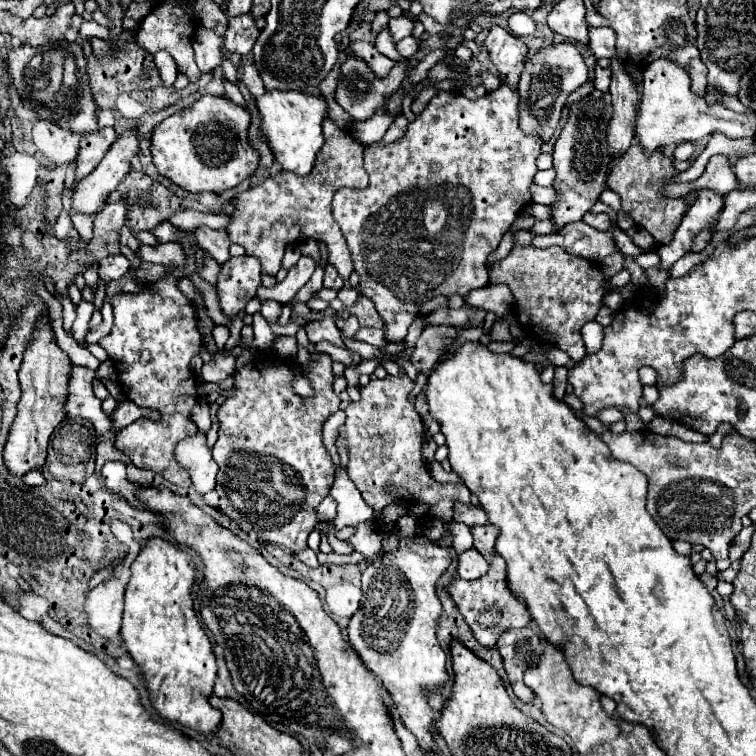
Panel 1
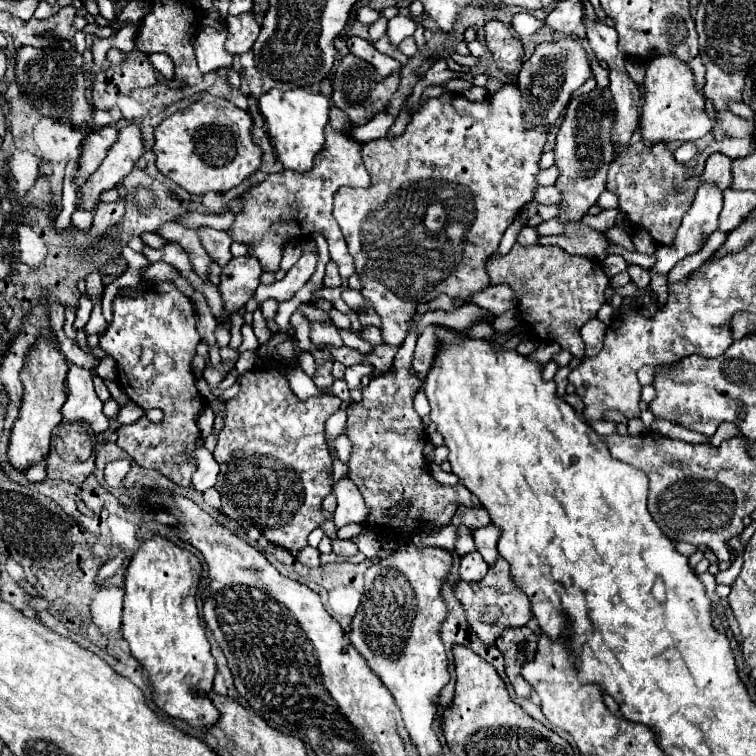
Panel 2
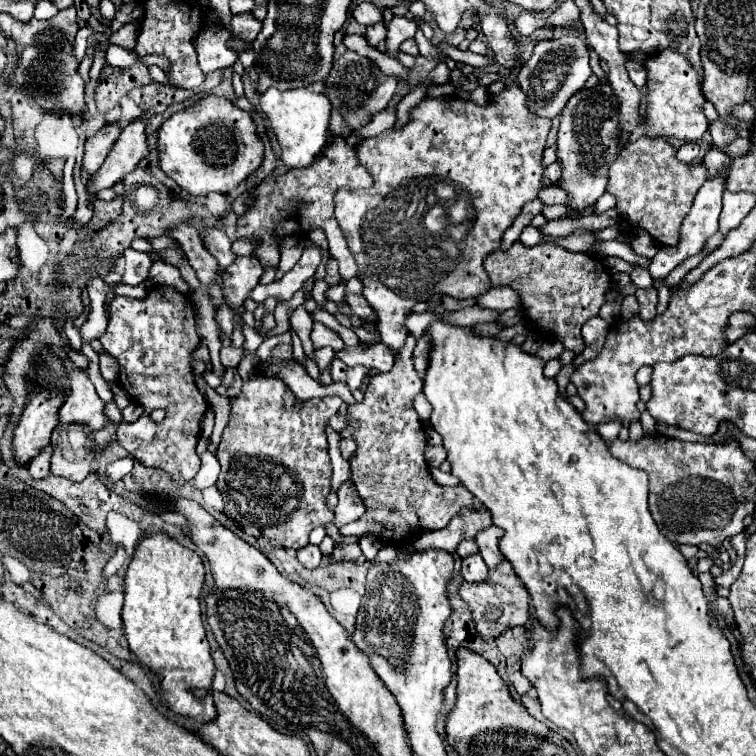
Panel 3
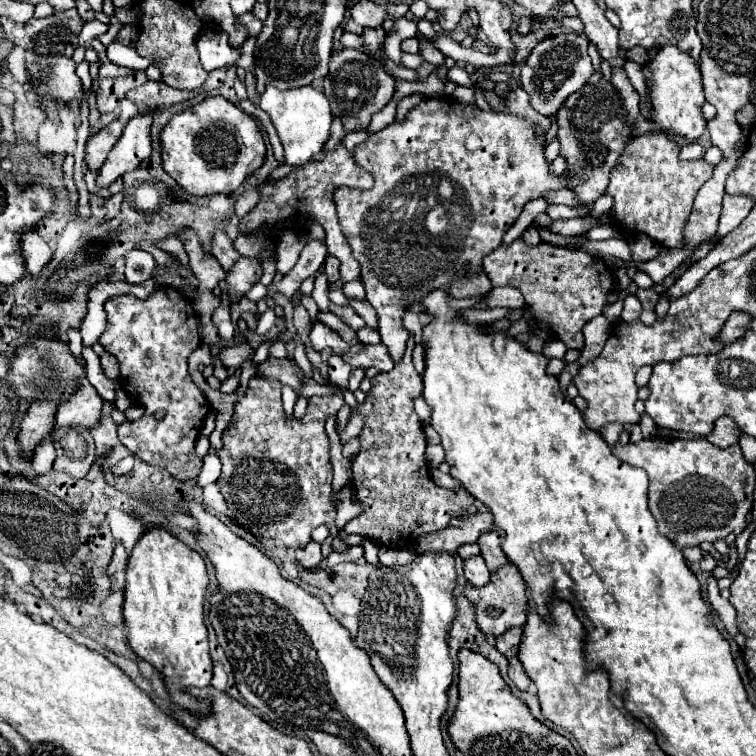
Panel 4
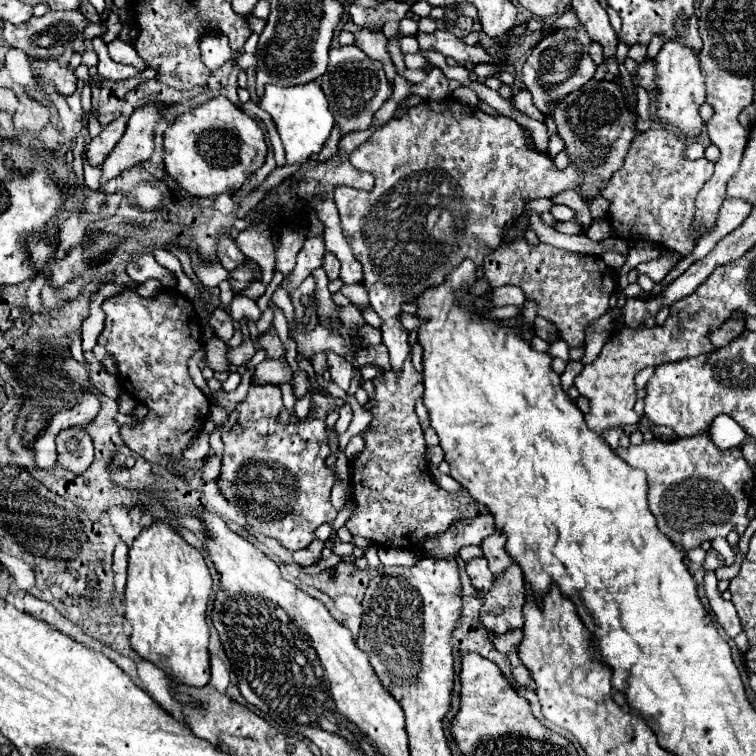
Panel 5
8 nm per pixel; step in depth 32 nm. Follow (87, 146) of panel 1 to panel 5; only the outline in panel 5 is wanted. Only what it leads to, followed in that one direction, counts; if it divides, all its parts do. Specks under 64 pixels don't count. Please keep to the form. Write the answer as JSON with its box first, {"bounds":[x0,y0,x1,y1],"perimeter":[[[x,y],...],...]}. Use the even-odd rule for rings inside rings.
{"bounds":[86,116,126,168],"perimeter":[[[118,116],[118,118],[112,120],[108,126],[104,126],[102,132],[88,142],[86,160],[88,160],[92,166],[98,168],[98,166],[108,158],[108,152],[112,152],[112,148],[116,146],[116,142],[122,138],[124,128],[126,128],[126,118],[124,118],[124,116]]]}

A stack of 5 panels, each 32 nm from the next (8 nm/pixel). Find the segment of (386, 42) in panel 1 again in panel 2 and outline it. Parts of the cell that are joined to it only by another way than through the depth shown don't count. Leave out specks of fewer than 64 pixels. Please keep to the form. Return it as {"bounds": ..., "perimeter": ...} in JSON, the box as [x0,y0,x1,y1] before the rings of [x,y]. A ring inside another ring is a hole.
{"bounds":[374,33,411,66],"perimeter":[[[386,33],[382,38],[379,39],[379,41],[374,44],[374,47],[379,52],[398,60],[402,66],[407,65],[411,59],[410,57],[405,56],[403,53],[401,53],[396,47],[391,45]]]}

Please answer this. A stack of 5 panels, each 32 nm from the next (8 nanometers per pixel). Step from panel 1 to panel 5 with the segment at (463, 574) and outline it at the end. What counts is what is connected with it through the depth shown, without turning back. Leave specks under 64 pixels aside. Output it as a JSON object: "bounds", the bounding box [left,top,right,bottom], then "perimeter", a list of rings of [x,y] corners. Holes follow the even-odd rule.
{"bounds":[466,558,492,590],"perimeter":[[[484,558],[468,560],[466,562],[466,574],[476,590],[488,590],[492,586],[492,572],[488,570],[488,564]]]}

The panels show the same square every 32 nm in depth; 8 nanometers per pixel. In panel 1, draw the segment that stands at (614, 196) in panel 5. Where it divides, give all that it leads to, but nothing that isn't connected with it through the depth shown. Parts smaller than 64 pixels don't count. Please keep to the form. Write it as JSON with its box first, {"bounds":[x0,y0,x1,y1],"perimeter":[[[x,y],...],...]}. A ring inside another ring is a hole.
{"bounds":[608,144,686,244],"perimeter":[[[634,144],[626,150],[624,156],[620,156],[620,160],[614,160],[612,170],[608,174],[608,188],[612,188],[614,192],[620,194],[622,198],[622,210],[628,212],[634,222],[642,228],[646,228],[656,242],[660,244],[668,244],[680,224],[682,214],[686,212],[686,204],[682,198],[670,200],[670,198],[662,198],[660,190],[670,184],[670,178],[674,178],[678,174],[678,170],[674,168],[672,160],[664,156],[662,150],[656,150],[654,154],[646,154],[642,148],[638,148],[640,144]]]}

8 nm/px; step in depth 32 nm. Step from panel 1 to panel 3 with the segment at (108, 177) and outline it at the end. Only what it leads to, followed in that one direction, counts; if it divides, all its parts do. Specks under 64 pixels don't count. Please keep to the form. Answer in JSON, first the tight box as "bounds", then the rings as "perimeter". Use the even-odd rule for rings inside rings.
{"bounds":[86,120,148,198],"perimeter":[[[132,120],[126,128],[122,128],[120,138],[108,152],[108,158],[100,166],[100,170],[92,176],[92,182],[86,186],[88,196],[94,198],[100,190],[112,188],[120,182],[128,172],[136,168],[136,164],[148,154],[148,144],[144,136],[144,120]]]}

